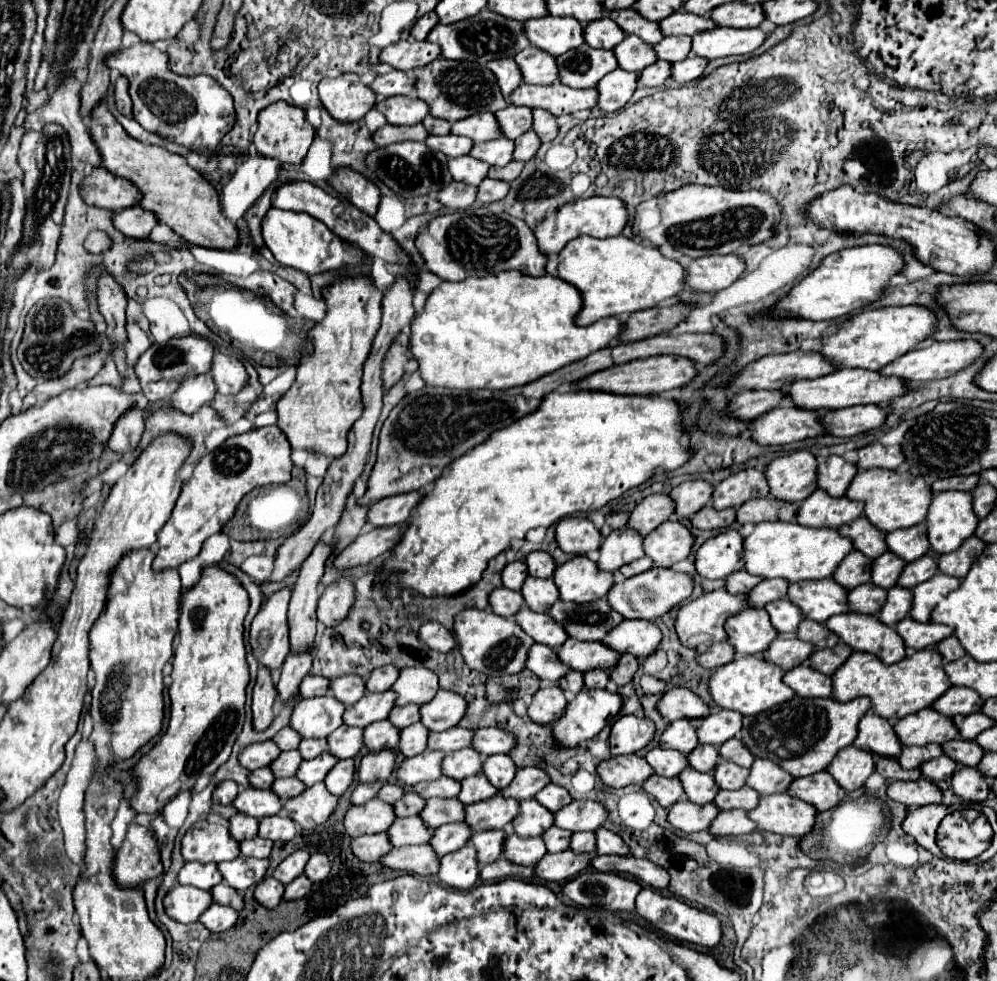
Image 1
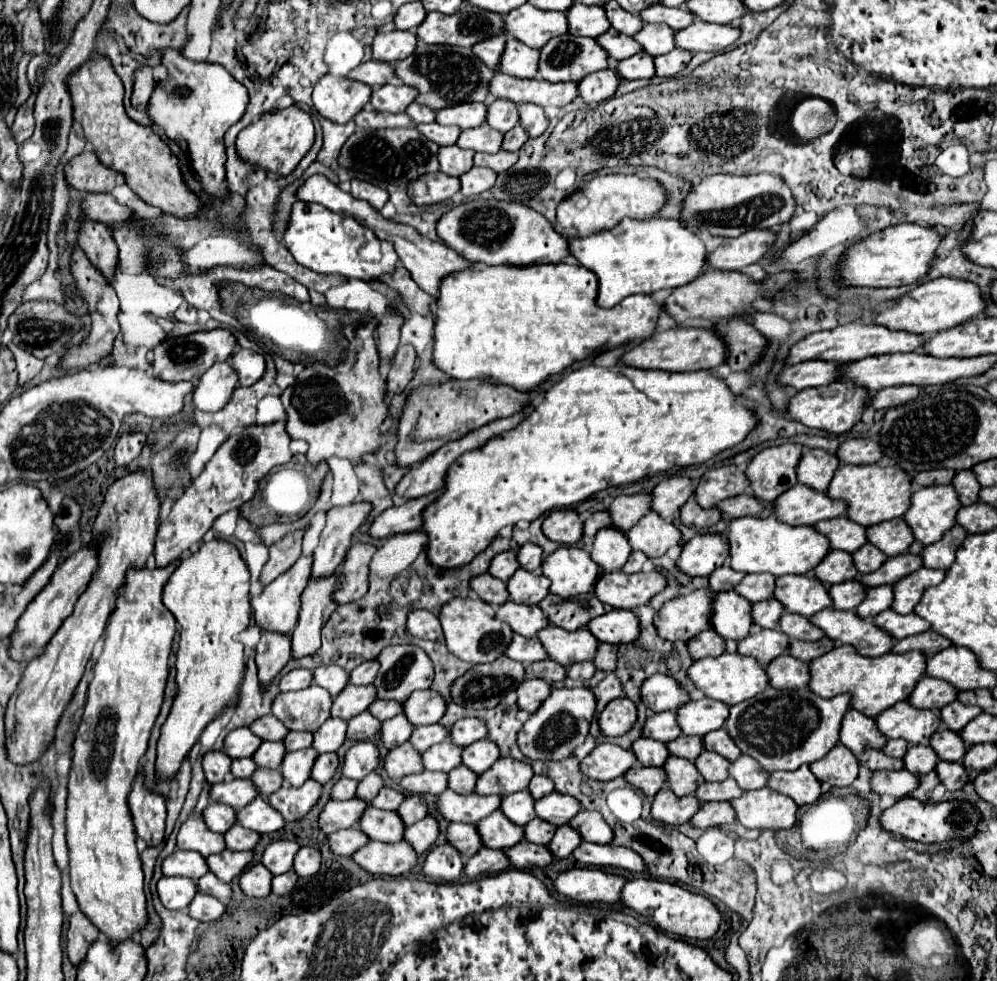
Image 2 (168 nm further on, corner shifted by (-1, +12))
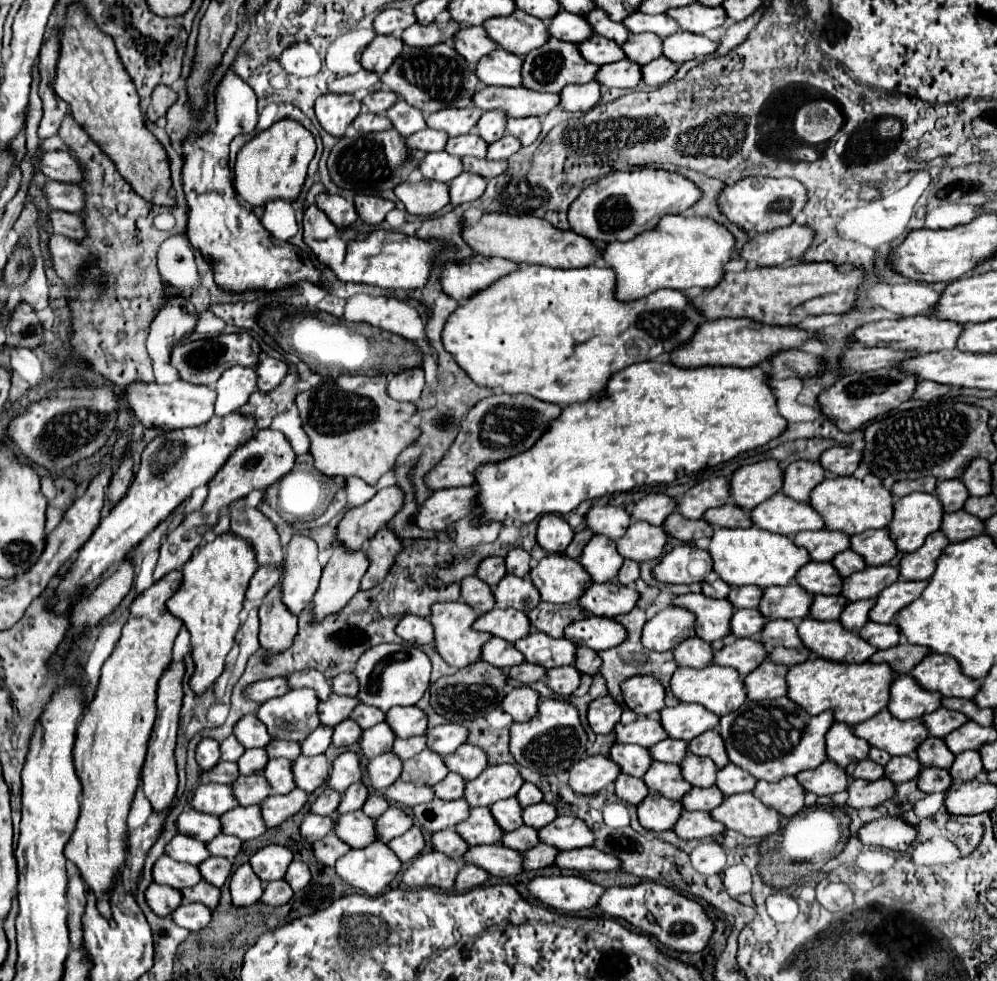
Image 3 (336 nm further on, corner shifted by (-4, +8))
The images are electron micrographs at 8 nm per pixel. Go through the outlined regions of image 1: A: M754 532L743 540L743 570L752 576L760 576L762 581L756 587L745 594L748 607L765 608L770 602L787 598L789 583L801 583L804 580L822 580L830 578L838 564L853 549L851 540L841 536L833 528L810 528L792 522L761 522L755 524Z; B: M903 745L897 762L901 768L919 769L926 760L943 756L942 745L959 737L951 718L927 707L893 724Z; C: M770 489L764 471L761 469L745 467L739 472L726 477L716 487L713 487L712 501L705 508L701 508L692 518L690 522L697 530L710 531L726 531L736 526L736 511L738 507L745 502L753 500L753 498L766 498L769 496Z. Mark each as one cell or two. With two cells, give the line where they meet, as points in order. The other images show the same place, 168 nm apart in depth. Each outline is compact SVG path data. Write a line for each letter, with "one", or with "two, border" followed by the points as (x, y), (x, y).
A: two, border (763, 579), (782, 578), (788, 583)
B: two, border (940, 744), (932, 742), (925, 745), (903, 746)
C: two, border (710, 504), (715, 509), (727, 507), (734, 509)

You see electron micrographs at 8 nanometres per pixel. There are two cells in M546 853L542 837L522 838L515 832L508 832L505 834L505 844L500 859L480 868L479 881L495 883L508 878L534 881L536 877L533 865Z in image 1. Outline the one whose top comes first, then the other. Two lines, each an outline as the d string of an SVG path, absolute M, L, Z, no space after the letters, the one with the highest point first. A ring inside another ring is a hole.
M515 832L505 834L505 844L503 844L501 857L514 862L514 864L533 867L546 853L542 837L522 838Z
M502 857L480 868L480 882L495 883L508 878L522 879L524 881L536 880L533 867L519 866Z

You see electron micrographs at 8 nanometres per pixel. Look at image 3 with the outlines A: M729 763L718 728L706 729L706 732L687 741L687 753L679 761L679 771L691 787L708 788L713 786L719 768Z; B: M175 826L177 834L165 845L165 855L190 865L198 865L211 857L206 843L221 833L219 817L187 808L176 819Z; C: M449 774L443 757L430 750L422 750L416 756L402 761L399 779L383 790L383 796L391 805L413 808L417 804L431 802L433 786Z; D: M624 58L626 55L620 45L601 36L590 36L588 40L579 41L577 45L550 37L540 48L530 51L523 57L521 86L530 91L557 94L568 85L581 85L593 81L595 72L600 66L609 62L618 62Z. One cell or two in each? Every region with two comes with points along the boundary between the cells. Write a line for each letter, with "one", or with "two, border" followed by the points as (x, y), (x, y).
A: two, border (687, 752), (705, 756), (718, 768)
B: two, border (177, 833), (191, 838), (205, 843)
C: two, border (399, 779), (405, 782), (421, 783), (432, 787)
D: two, border (576, 45), (577, 50), (587, 60), (599, 66)

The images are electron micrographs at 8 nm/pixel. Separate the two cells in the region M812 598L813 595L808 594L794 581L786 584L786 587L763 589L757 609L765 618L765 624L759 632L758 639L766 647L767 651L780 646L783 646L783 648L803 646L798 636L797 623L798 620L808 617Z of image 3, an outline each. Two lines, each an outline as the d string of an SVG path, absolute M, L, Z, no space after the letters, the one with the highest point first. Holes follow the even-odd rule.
M791 581L786 587L763 589L758 611L765 621L777 619L801 620L808 617L813 595Z
M793 619L765 621L764 627L759 632L758 639L767 651L780 646L783 646L783 648L803 646L798 636L797 623L798 620Z

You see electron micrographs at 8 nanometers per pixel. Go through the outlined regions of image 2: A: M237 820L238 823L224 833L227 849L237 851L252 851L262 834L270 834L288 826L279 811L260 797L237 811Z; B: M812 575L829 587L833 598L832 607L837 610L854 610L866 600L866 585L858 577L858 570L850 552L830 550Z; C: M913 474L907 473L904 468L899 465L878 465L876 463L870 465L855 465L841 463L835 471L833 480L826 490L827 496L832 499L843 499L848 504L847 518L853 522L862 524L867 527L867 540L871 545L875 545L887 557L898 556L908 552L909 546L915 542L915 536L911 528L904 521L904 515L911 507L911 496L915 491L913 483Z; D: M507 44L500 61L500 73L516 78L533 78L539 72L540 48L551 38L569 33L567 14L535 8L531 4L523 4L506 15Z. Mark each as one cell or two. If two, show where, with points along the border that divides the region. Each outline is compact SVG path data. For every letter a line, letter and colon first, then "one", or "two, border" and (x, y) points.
A: two, border (238, 823), (250, 828), (261, 834)
B: two, border (856, 578), (846, 579), (829, 587)
C: two, border (903, 517), (899, 516), (880, 521), (867, 527)
D: two, border (508, 36), (512, 36), (531, 47), (539, 49)

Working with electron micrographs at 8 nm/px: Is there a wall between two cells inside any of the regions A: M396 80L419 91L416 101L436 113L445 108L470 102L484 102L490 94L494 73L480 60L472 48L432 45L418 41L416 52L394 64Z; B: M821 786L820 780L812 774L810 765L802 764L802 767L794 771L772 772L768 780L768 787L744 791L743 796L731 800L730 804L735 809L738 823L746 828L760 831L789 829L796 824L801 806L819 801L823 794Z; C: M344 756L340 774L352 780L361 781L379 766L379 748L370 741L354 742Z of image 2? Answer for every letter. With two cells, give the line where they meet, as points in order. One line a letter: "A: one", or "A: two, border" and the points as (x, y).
A: one
B: two, border (768, 787), (786, 794), (799, 807)
C: one

